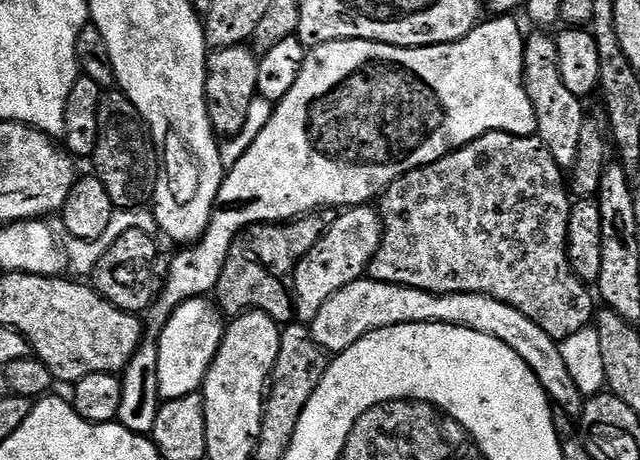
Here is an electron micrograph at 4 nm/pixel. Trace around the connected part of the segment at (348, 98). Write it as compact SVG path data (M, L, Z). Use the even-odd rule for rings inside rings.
M491 16L480 21L479 25L467 33L461 40L450 42L449 44L437 44L436 46L390 46L384 42L370 42L369 40L345 40L344 42L326 42L324 46L316 46L307 55L301 68L301 76L297 76L297 84L281 101L274 103L271 111L269 124L261 128L261 136L253 140L253 144L243 153L241 160L233 164L226 171L223 183L219 189L219 195L215 201L215 207L211 213L211 219L207 225L207 230L198 242L188 245L186 248L174 255L172 267L169 268L167 281L163 290L157 294L145 314L145 333L143 335L143 345L138 352L129 360L129 364L121 371L123 383L121 384L121 408L117 419L120 426L129 428L135 434L144 436L150 435L153 424L157 420L157 412L161 405L159 396L159 385L157 384L157 356L159 355L159 343L157 341L159 333L165 328L165 324L171 319L171 314L182 303L188 302L190 298L202 298L210 295L215 289L217 280L221 276L221 268L227 259L229 248L233 240L247 226L255 226L259 222L289 222L292 218L300 218L303 214L310 214L313 210L324 208L350 208L370 203L378 199L383 191L391 183L396 182L401 176L409 172L419 170L423 166L433 164L441 160L446 154L452 154L455 150L467 146L473 140L481 136L500 130L502 134L516 134L522 138L530 138L537 131L537 116L529 96L525 92L523 83L523 43L525 41L525 30L522 30L511 16Z

